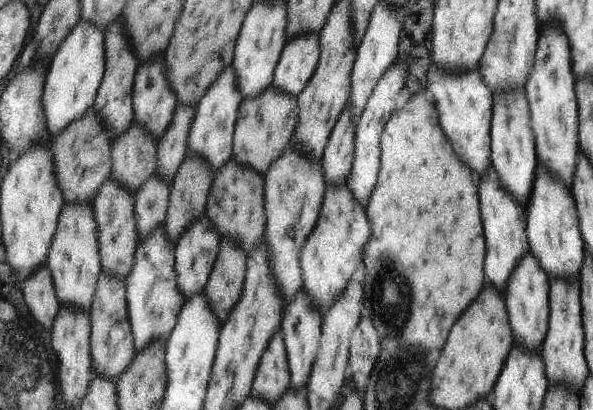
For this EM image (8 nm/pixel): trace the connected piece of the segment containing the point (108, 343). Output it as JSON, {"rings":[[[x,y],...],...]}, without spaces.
{"rings":[[[102,274],[90,309],[90,323],[92,324],[90,344],[92,345],[94,374],[108,377],[108,379],[118,379],[124,374],[126,367],[133,363],[137,355],[137,348],[134,347],[128,307],[125,279]]]}

